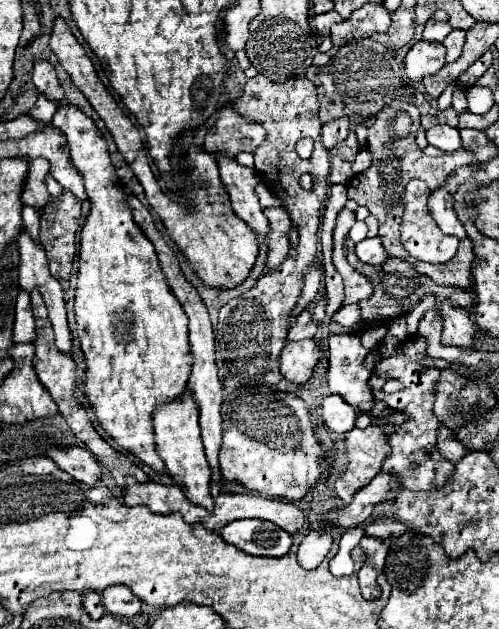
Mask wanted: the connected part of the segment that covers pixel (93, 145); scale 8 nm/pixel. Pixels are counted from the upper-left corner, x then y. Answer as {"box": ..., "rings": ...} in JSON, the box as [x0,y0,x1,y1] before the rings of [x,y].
{"box":[52,104,192,474],"rings":[[[72,104],[60,106],[52,118],[52,126],[60,128],[70,146],[72,164],[84,178],[88,200],[92,204],[90,214],[84,222],[80,238],[80,260],[78,260],[78,284],[76,284],[76,326],[78,340],[84,352],[86,380],[84,396],[92,406],[96,420],[104,432],[118,442],[126,452],[132,452],[140,462],[148,464],[156,474],[164,474],[164,462],[160,460],[154,446],[154,428],[152,414],[158,404],[178,400],[188,384],[192,372],[192,352],[188,344],[188,320],[182,312],[182,306],[170,296],[166,280],[158,266],[158,256],[150,240],[142,234],[138,224],[132,220],[130,206],[126,204],[126,194],[116,182],[116,172],[110,162],[106,140],[102,138],[96,124],[84,116]]]}

